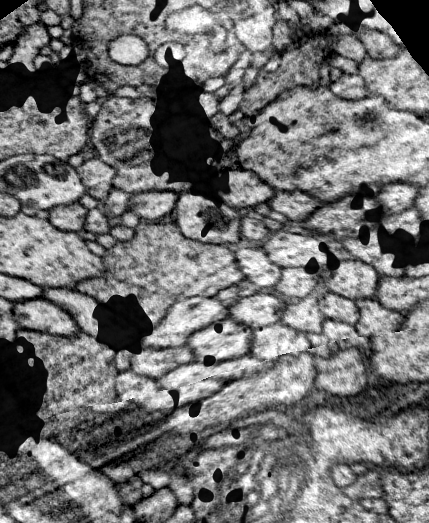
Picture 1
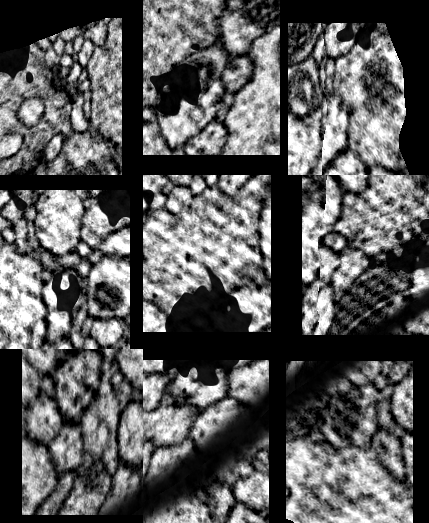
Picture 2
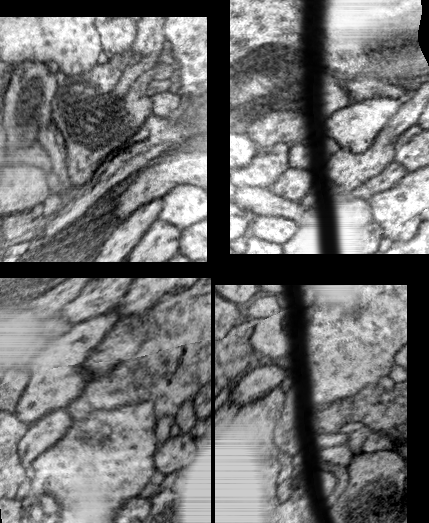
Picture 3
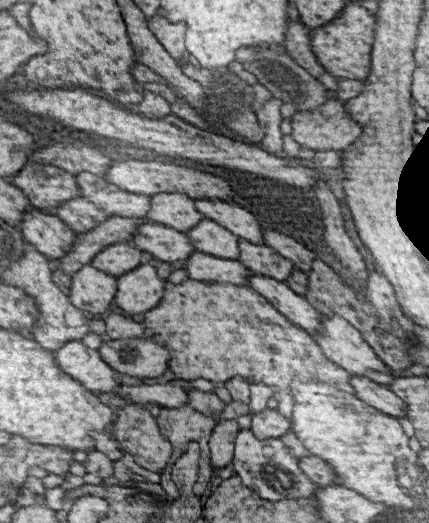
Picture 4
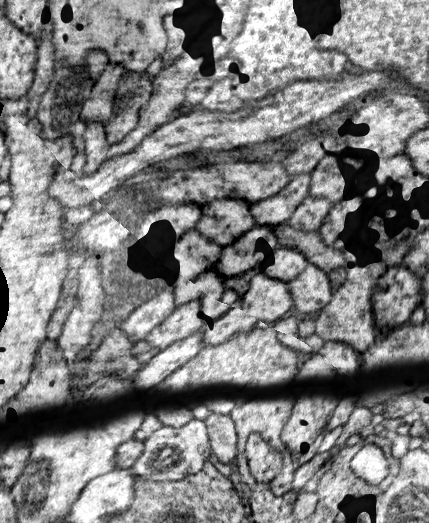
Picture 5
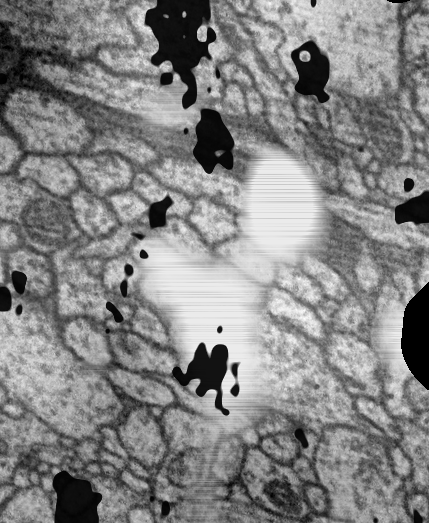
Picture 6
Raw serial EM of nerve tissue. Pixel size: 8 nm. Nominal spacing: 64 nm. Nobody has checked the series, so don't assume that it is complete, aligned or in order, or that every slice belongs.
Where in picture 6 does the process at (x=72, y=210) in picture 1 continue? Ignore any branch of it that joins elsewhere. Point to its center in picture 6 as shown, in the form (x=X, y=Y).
(x=281, y=447)

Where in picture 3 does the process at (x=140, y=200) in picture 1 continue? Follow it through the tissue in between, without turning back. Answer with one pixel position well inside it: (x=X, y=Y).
(x=259, y=382)

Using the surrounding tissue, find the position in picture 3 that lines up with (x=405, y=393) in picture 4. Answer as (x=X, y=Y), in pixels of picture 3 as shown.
(x=19, y=427)

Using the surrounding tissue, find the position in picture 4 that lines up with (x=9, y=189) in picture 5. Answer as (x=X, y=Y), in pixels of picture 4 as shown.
(x=410, y=123)

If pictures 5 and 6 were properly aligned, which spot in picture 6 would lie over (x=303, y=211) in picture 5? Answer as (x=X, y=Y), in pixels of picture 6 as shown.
(x=140, y=206)

